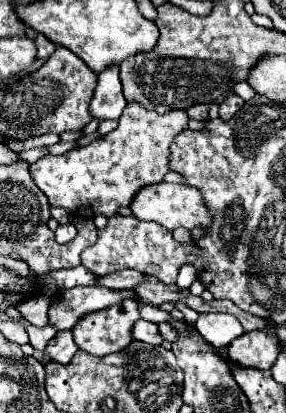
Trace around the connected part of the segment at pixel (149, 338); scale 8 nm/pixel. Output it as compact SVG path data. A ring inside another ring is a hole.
M139 319L133 325L131 335L133 335L135 341L143 341L143 343L149 343L149 345L161 345L161 341L163 341L163 337L157 331L157 325L149 323L149 321L143 321L143 319Z

